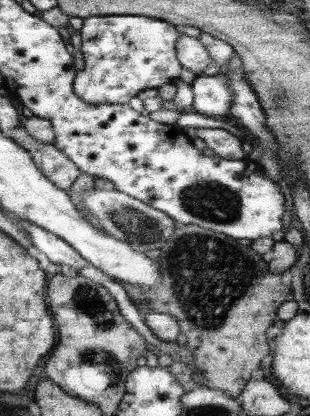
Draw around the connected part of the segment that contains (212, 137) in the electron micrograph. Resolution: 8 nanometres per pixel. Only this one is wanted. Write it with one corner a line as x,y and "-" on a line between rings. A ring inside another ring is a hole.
184,128
190,139
202,139
222,159
244,160
248,154
241,149
242,140
222,128

